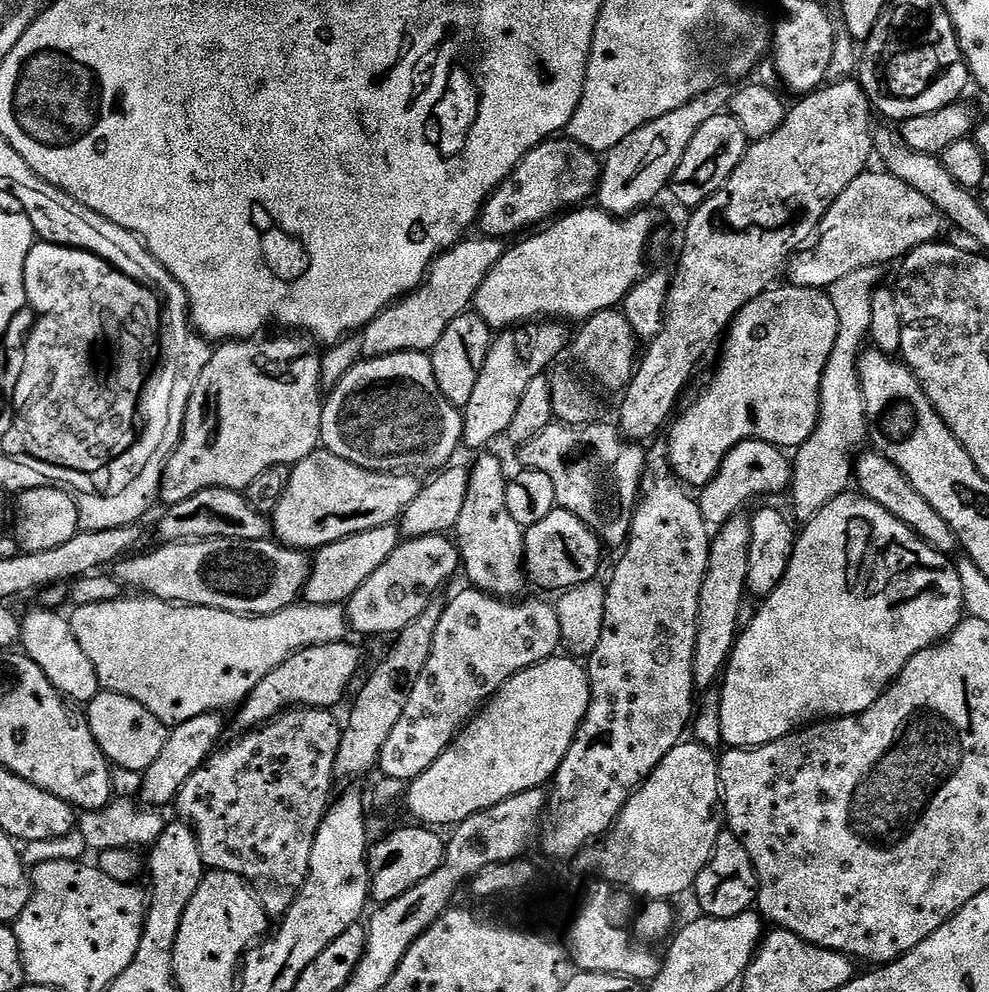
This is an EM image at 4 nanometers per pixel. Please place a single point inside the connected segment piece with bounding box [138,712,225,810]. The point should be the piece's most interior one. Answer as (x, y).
(189, 745)

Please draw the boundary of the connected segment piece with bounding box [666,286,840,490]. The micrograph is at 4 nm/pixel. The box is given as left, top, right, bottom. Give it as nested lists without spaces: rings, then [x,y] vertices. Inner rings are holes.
[[[773,286],[754,298],[754,302],[746,305],[732,321],[722,340],[720,365],[712,381],[684,413],[681,411],[671,421],[667,429],[669,465],[676,479],[688,486],[693,484],[693,489],[699,490],[711,482],[728,451],[738,446],[738,442],[761,440],[778,448],[795,450],[816,433],[816,425],[820,422],[822,374],[840,333],[838,310],[834,310],[832,297],[825,289],[780,287]]]

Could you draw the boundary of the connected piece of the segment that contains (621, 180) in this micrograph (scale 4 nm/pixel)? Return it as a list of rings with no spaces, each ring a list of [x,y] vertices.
[[[721,82],[686,102],[686,106],[670,114],[662,114],[662,118],[654,118],[654,122],[630,134],[630,138],[618,142],[618,146],[607,153],[602,164],[598,189],[599,207],[612,216],[623,218],[652,206],[648,204],[654,203],[660,191],[663,188],[665,191],[671,185],[672,176],[678,170],[690,142],[694,142],[694,134],[698,134],[698,130],[702,130],[710,118],[723,113],[731,105],[733,95],[733,85]]]

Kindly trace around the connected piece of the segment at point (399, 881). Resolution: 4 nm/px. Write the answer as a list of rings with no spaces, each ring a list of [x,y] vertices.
[[[412,826],[416,828],[400,828],[389,834],[385,840],[371,845],[368,853],[368,875],[372,877],[371,899],[377,905],[389,904],[394,898],[406,894],[414,886],[440,868],[444,860],[445,841],[440,840],[439,831],[428,826]]]

